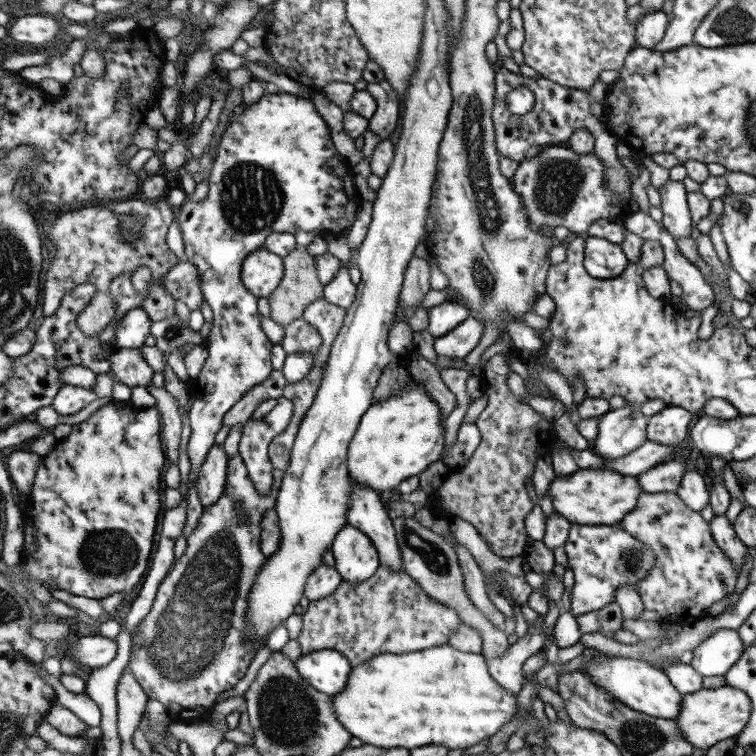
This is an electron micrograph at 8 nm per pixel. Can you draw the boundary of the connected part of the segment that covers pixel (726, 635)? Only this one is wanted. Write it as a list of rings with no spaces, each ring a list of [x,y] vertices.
[[[723,628],[706,637],[693,651],[689,664],[704,676],[722,678],[732,666],[742,662],[745,648],[737,630]]]

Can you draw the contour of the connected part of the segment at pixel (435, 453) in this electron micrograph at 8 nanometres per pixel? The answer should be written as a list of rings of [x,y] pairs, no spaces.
[[[410,374],[410,378],[413,378],[413,380],[412,380],[412,383],[408,383],[408,385],[406,385],[406,387],[401,387],[401,388],[400,388],[400,391],[395,391],[395,392],[393,392],[393,396],[391,396],[391,398],[389,398],[389,400],[385,400],[385,401],[384,401],[384,402],[378,402],[378,403],[375,403],[375,404],[374,404],[374,405],[372,405],[372,408],[371,408],[371,409],[370,409],[370,410],[369,410],[369,412],[368,412],[368,413],[366,413],[366,414],[365,414],[365,417],[364,417],[364,418],[363,418],[363,421],[362,421],[362,422],[361,422],[361,425],[360,425],[360,428],[359,428],[359,429],[358,429],[358,432],[357,432],[357,433],[356,433],[356,436],[355,436],[355,437],[354,437],[354,440],[353,440],[353,441],[352,441],[352,444],[351,444],[351,447],[350,447],[350,454],[349,454],[349,469],[350,469],[350,472],[351,472],[351,477],[352,477],[352,478],[353,478],[353,480],[355,480],[355,481],[356,481],[356,482],[359,482],[359,483],[360,483],[360,484],[363,484],[363,486],[369,486],[369,487],[370,487],[370,488],[373,488],[373,489],[374,489],[374,490],[377,490],[377,491],[378,491],[378,492],[380,492],[380,493],[381,493],[381,492],[388,492],[388,490],[396,490],[396,489],[398,489],[398,486],[400,486],[400,484],[402,484],[402,482],[404,482],[404,480],[408,480],[408,478],[412,478],[412,476],[418,476],[418,474],[422,474],[422,472],[426,472],[426,470],[428,470],[428,468],[430,468],[430,463],[432,463],[432,464],[434,464],[434,462],[436,462],[436,460],[440,460],[440,458],[442,458],[442,452],[444,452],[444,448],[446,448],[446,429],[444,429],[444,425],[442,425],[442,408],[440,408],[440,406],[439,406],[439,405],[438,405],[438,404],[437,404],[437,403],[436,403],[436,402],[435,402],[435,401],[434,401],[434,400],[433,400],[433,399],[432,399],[432,398],[431,398],[431,397],[430,397],[430,395],[428,395],[428,392],[426,392],[426,388],[424,388],[424,386],[422,386],[422,384],[419,384],[419,383],[418,383],[418,382],[416,382],[416,381],[415,381],[415,379],[414,379],[414,377],[413,377],[413,376],[412,376],[412,374]]]

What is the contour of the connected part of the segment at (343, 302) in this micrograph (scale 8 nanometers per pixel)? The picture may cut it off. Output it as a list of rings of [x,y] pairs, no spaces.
[[[351,246],[350,249],[350,260],[342,263],[342,269],[340,269],[338,277],[328,287],[325,287],[326,300],[330,300],[332,304],[337,306],[342,306],[347,312],[354,307],[359,293],[358,285],[354,283],[352,274],[350,274],[351,269],[357,262],[358,252],[354,252]]]

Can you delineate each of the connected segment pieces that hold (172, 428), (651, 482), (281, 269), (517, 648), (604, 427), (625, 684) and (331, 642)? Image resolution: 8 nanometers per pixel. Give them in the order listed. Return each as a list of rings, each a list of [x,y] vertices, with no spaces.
[[[150,386],[150,392],[158,399],[157,409],[162,411],[165,422],[165,441],[172,462],[180,462],[180,448],[182,448],[182,432],[184,432],[184,420],[180,414],[179,401],[174,394],[168,392],[168,388]]]
[[[666,460],[666,462],[661,465],[655,466],[642,474],[637,476],[638,482],[640,482],[641,489],[644,492],[654,494],[663,492],[675,492],[680,486],[680,481],[682,480],[683,474],[686,471],[692,471],[688,469],[688,464],[684,461],[674,461]]]
[[[269,249],[258,250],[247,258],[243,279],[246,287],[253,291],[254,294],[257,294],[259,298],[268,297],[270,299],[272,293],[285,281],[285,258]]]
[[[539,615],[530,632],[518,643],[514,643],[506,656],[495,658],[495,660],[488,658],[493,677],[498,679],[506,690],[515,694],[523,691],[524,682],[528,681],[524,674],[524,666],[534,654],[541,652],[546,644],[544,624],[546,624],[546,615]]]
[[[625,406],[599,417],[594,451],[605,459],[617,459],[640,449],[647,441],[649,417],[641,410]]]
[[[600,655],[586,662],[580,671],[589,674],[589,679],[594,684],[638,713],[671,721],[678,718],[678,714],[681,713],[683,695],[678,692],[677,688],[674,688],[663,667],[653,666],[642,659]]]
[[[382,564],[378,572],[368,581],[359,584],[344,581],[332,596],[320,601],[311,601],[309,609],[303,615],[303,620],[304,627],[298,638],[302,654],[336,649],[351,659],[354,667],[384,653],[406,654],[448,645],[451,634],[464,623],[461,614],[455,608],[430,596],[423,586],[410,576],[410,573],[404,570],[393,570],[387,564]]]

